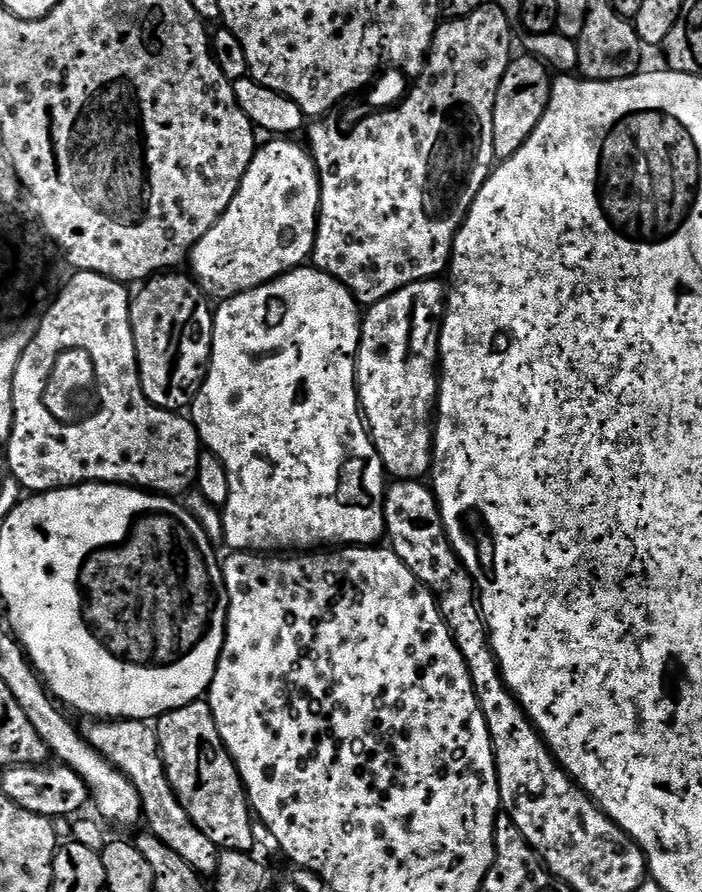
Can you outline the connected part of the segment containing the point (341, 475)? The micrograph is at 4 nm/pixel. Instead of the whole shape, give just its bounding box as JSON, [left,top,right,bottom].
[190,266,386,554]

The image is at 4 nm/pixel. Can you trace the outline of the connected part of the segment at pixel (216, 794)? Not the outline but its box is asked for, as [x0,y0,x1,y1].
[155,698,256,853]

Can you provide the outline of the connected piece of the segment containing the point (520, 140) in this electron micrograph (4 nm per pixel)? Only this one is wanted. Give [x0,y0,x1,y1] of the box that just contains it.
[494,55,554,161]

